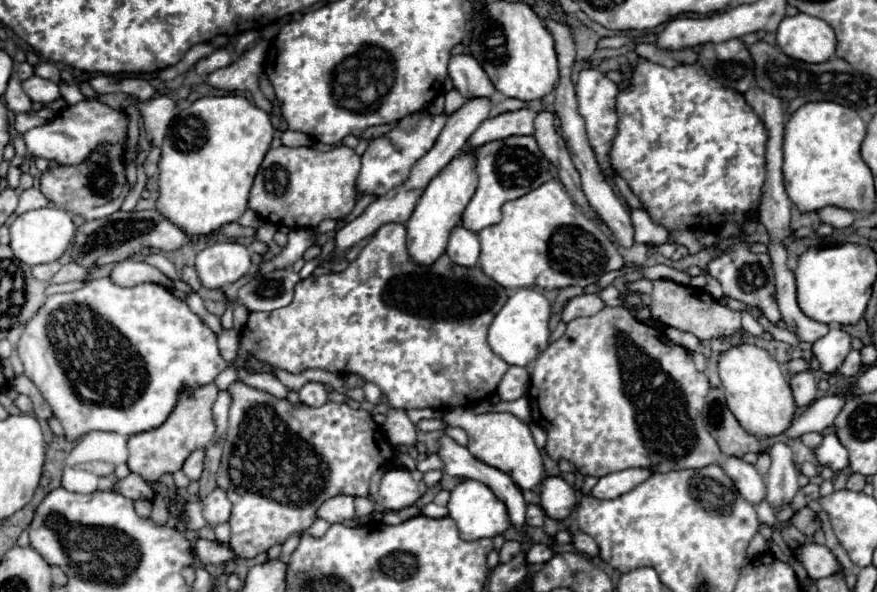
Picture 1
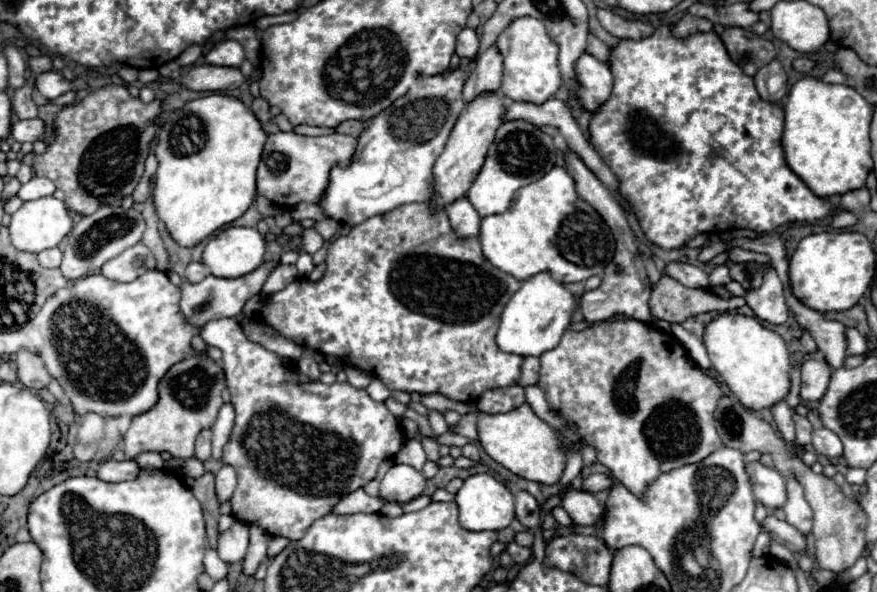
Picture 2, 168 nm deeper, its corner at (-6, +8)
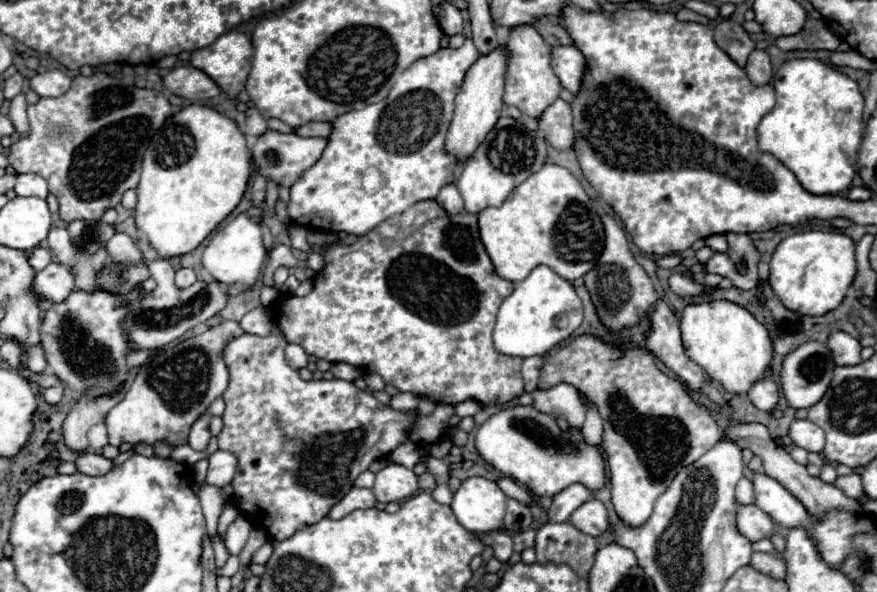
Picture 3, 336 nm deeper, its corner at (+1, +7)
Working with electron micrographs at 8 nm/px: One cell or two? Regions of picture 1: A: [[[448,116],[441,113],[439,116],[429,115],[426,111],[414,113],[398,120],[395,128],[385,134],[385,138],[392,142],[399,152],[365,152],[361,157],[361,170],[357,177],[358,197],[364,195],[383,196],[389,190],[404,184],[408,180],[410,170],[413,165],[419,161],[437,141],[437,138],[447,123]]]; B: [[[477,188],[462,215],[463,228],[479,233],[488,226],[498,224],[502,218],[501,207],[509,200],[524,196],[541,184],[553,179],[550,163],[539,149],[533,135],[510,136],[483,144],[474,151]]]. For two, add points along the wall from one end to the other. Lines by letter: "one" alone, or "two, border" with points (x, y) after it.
A: one
B: one

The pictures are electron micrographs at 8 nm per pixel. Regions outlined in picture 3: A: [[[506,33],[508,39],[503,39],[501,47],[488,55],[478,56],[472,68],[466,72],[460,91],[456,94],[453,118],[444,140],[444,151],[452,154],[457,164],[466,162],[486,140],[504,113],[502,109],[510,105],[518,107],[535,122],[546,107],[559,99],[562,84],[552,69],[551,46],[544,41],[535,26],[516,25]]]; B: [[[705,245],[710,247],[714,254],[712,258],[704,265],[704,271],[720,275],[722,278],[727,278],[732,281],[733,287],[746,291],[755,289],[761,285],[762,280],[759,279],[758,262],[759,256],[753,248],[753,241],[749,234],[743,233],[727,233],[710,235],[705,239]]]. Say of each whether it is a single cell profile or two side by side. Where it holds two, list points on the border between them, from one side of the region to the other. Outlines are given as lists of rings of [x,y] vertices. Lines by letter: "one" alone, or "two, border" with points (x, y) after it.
A: two, border (502, 45), (507, 55), (502, 94), (502, 102), (506, 107)
B: two, border (725, 234), (727, 248), (724, 251), (714, 252)

